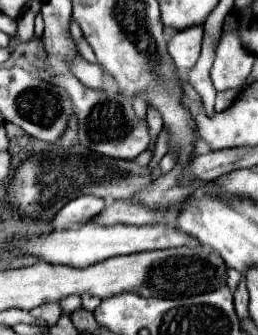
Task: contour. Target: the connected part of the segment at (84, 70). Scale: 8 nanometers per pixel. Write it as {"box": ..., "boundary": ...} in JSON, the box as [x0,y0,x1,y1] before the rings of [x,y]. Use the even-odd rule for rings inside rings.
{"box":[71,55,103,89],"boundary":[[[81,55],[75,57],[71,65],[71,73],[89,89],[103,89],[103,69],[87,63]]]}

